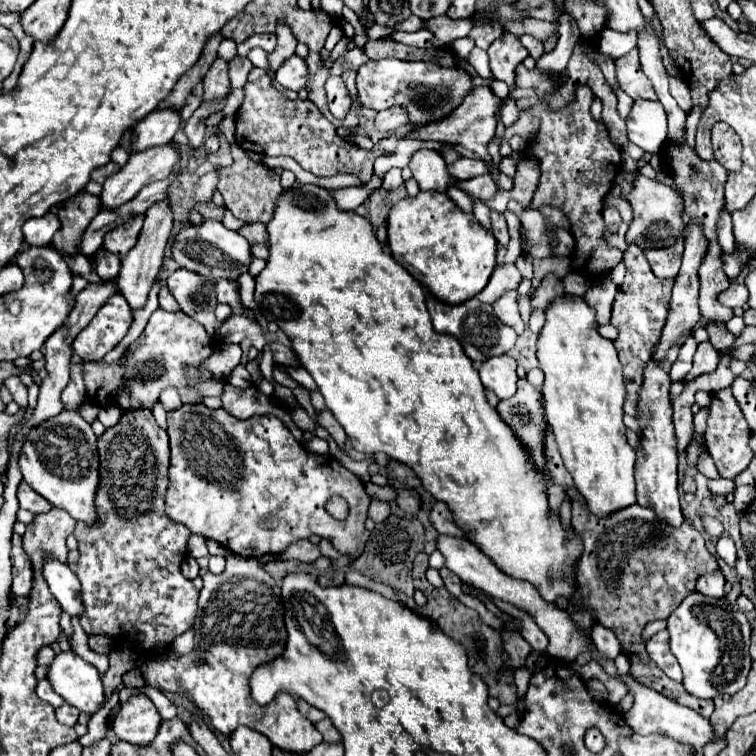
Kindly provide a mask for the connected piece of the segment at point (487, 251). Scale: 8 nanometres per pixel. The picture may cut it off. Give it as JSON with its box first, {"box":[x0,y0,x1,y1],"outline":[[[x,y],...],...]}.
{"box":[387,192,497,304],"outline":[[[419,192],[415,198],[399,200],[387,218],[387,232],[389,240],[387,246],[391,256],[409,270],[417,282],[435,298],[447,304],[461,304],[473,296],[477,296],[489,282],[493,268],[497,266],[497,240],[491,230],[483,228],[473,214],[467,214],[447,198],[447,194],[439,192]]]}

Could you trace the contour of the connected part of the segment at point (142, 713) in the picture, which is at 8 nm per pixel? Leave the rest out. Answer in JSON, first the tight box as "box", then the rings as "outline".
{"box":[113,694,161,744],"outline":[[[145,694],[131,696],[117,714],[113,730],[121,740],[131,744],[149,744],[161,724],[161,716]]]}

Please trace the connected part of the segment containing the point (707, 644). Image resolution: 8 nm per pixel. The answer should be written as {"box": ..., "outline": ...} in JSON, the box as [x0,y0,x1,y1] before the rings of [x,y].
{"box":[667,590,751,698],"outline":[[[693,590],[669,616],[667,630],[671,634],[671,652],[681,664],[685,676],[683,686],[689,694],[715,698],[719,694],[735,694],[745,686],[751,670],[751,624],[735,604],[729,604],[725,598],[707,598]]]}

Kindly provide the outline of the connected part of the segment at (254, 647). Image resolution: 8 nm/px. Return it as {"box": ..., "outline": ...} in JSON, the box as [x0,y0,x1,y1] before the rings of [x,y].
{"box":[141,556,323,754],"outline":[[[231,556],[231,564],[227,564],[227,570],[219,576],[207,572],[203,576],[203,590],[199,596],[199,610],[195,618],[195,648],[189,654],[177,654],[173,650],[163,652],[157,658],[145,660],[141,664],[143,676],[147,680],[147,686],[157,686],[159,690],[169,690],[169,692],[179,692],[187,700],[191,700],[205,716],[209,716],[211,724],[223,732],[231,734],[237,726],[249,726],[261,732],[271,740],[273,746],[287,750],[287,752],[297,752],[305,754],[313,746],[317,746],[323,738],[317,732],[317,728],[297,710],[295,698],[287,692],[279,692],[279,698],[275,698],[269,706],[259,706],[251,698],[249,690],[249,676],[259,664],[273,662],[281,652],[283,646],[287,644],[287,630],[283,624],[283,600],[281,600],[281,588],[279,584],[259,566],[255,558],[241,558],[241,556]]]}

